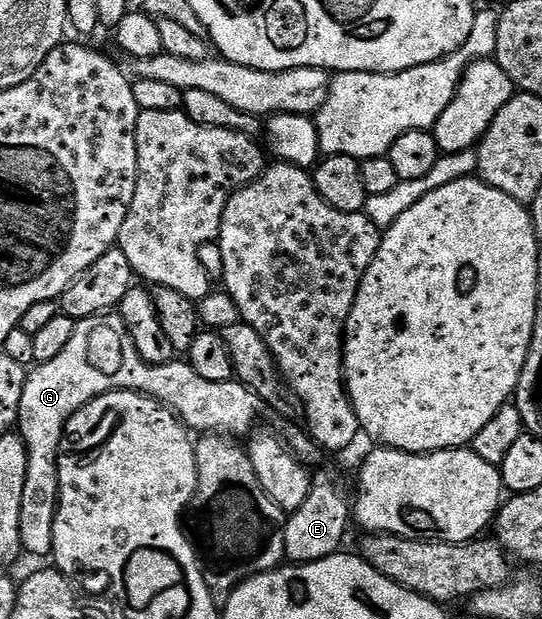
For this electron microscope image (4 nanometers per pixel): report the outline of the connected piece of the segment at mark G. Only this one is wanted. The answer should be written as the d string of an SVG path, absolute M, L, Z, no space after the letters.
M105 314L79 321L74 338L70 338L66 350L62 350L58 358L50 358L50 362L36 364L27 373L22 391L16 428L26 442L28 461L18 530L22 530L22 549L27 555L28 552L32 556L45 558L52 555L54 518L60 497L58 458L66 422L94 398L117 390L140 392L143 396L162 402L175 416L180 417L185 428L196 434L247 437L257 427L256 419L262 409L262 401L235 379L210 382L180 358L174 358L169 364L146 363L142 354L134 350L134 338L130 338L119 314Z

